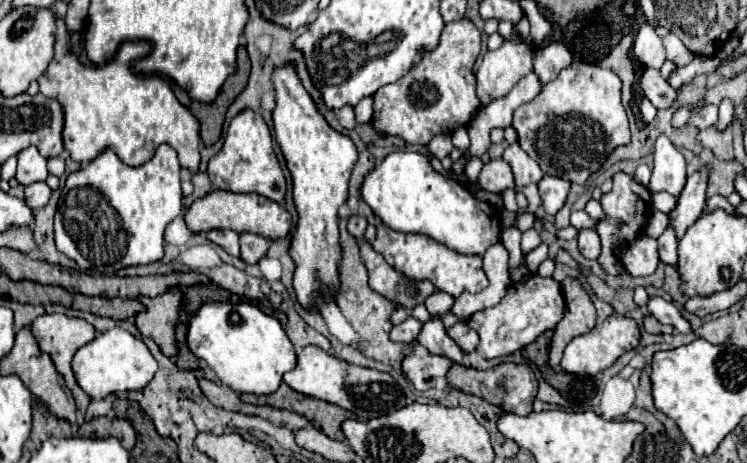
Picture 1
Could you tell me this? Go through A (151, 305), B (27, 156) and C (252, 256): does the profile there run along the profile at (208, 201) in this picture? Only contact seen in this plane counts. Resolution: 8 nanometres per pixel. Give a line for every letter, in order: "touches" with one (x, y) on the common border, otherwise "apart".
A: apart
B: apart
C: touches (256, 233)

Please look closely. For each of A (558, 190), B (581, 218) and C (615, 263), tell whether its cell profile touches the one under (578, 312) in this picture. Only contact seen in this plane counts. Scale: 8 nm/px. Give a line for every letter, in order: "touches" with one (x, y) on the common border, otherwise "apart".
A: apart
B: apart
C: apart

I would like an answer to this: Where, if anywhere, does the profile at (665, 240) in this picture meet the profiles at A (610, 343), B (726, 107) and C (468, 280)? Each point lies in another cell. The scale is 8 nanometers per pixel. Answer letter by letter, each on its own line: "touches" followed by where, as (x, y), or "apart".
A: apart
B: apart
C: apart

